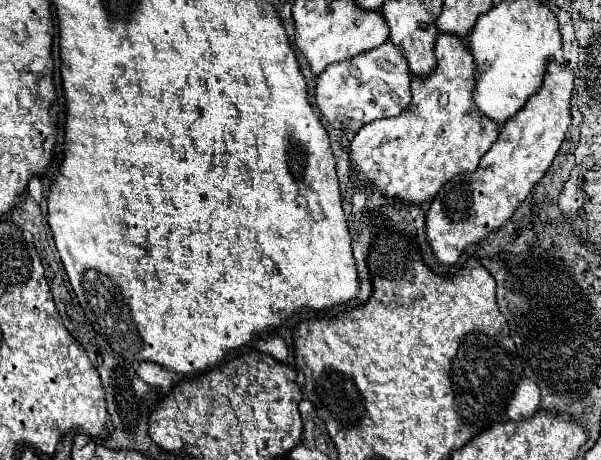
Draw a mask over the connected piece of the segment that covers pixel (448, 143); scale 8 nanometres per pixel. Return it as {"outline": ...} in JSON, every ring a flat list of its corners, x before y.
{"outline":[[440,33,436,39,436,69,426,79,412,79,412,101,410,107,404,109,398,117,380,119,374,123,364,125,356,133,350,143,350,161,352,161,352,179,360,181,362,185,372,185,384,199,398,199,414,205,428,203,436,197,440,187,452,177,460,173,476,171,480,157,492,147,498,137,498,125,484,117,474,101,474,59,460,37]]}

